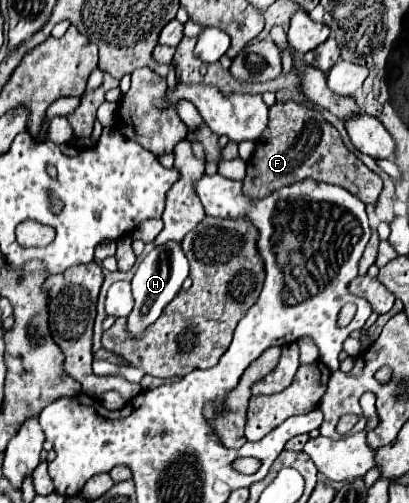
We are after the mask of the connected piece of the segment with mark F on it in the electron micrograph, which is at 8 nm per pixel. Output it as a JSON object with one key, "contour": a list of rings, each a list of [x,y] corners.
{"contour":[[[293,100],[275,102],[269,108],[269,124],[257,140],[253,156],[247,161],[242,190],[249,198],[265,198],[273,190],[291,186],[305,178],[341,186],[351,194],[357,194],[365,204],[375,204],[383,188],[381,178],[345,148],[339,132],[321,116],[319,110]]]}

